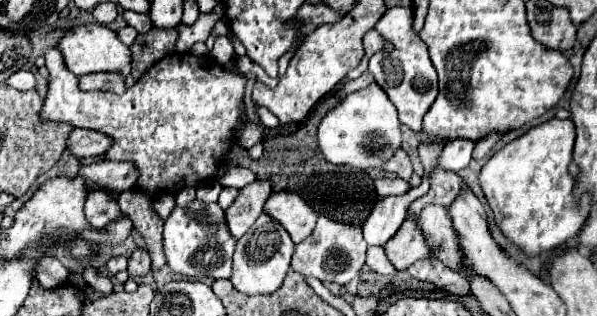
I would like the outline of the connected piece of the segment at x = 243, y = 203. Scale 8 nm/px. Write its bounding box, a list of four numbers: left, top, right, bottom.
[226,179,272,239]

